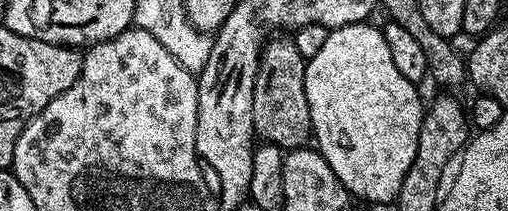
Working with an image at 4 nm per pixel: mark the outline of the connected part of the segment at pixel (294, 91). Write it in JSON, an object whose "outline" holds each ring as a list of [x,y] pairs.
{"outline":[[[289,37],[274,38],[263,45],[258,59],[258,71],[254,76],[252,112],[254,129],[271,146],[280,146],[289,152],[311,141],[310,109],[304,88],[307,59],[296,52],[296,44]]]}

